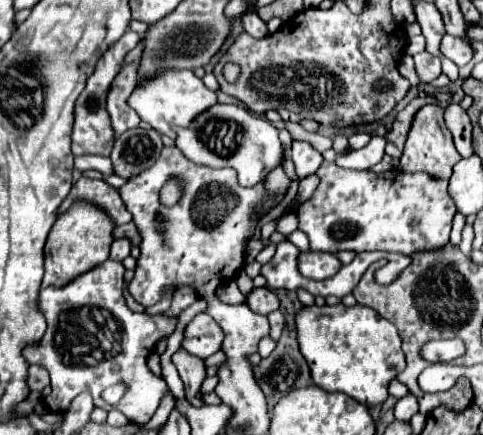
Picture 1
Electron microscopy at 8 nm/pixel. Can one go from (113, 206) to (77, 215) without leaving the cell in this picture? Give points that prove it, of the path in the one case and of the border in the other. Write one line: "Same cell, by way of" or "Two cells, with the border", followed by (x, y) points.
Two cells, with the border (58, 216), (67, 212), (75, 203), (83, 201), (101, 208), (112, 219), (115, 226)

